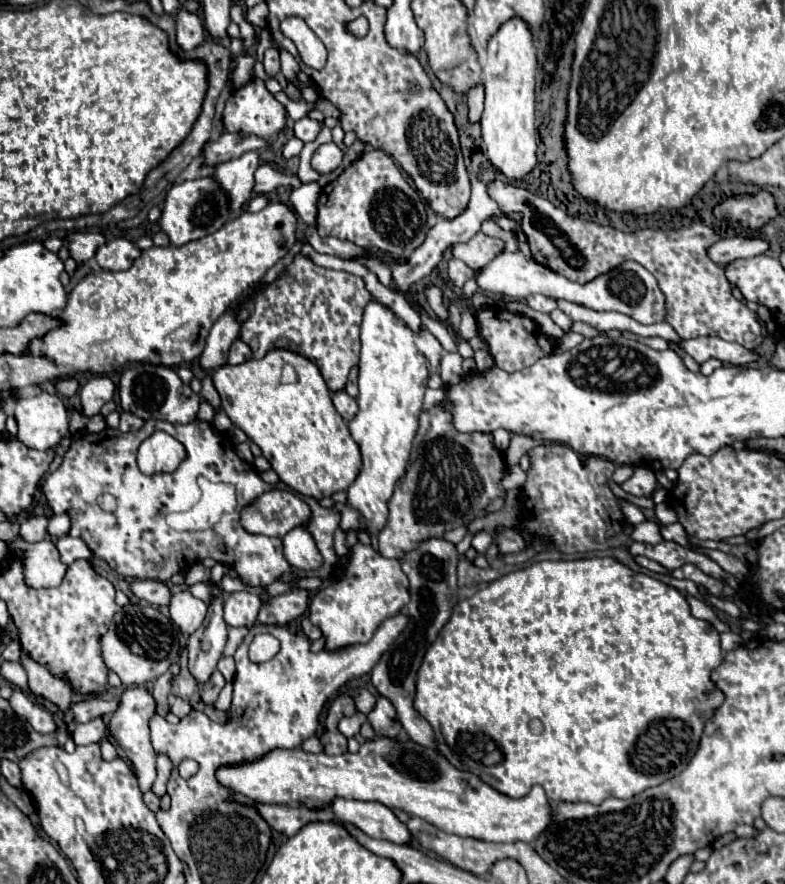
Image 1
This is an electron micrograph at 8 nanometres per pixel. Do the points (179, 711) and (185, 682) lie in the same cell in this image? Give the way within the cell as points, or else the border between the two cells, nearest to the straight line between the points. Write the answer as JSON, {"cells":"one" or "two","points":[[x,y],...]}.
{"cells":"two","points":[[170,697],[181,697],[184,701],[187,701],[194,709]]}

